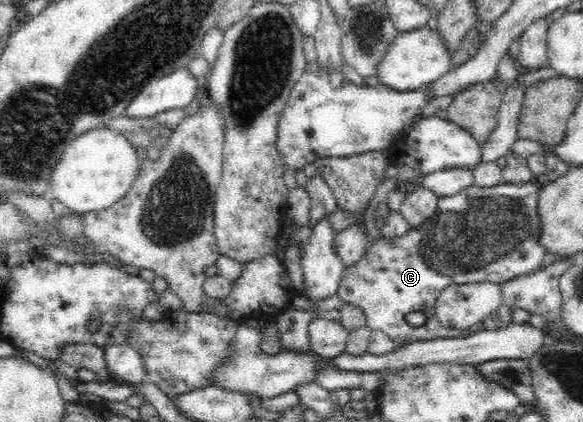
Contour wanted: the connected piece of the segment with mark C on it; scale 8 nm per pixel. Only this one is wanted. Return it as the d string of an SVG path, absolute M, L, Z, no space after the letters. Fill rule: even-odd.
M504 182L495 186L468 186L453 196L438 197L438 209L421 226L409 229L403 236L380 236L369 245L361 260L344 266L336 295L347 304L363 310L366 326L371 331L381 331L395 344L395 349L416 340L433 340L439 337L465 337L479 331L499 330L511 324L510 308L499 308L483 322L465 330L443 327L435 319L435 305L439 294L449 285L491 282L507 283L517 276L535 272L541 268L548 253L540 243L541 221L538 215L537 182ZM410 313L424 313L425 322L413 328L406 320Z

